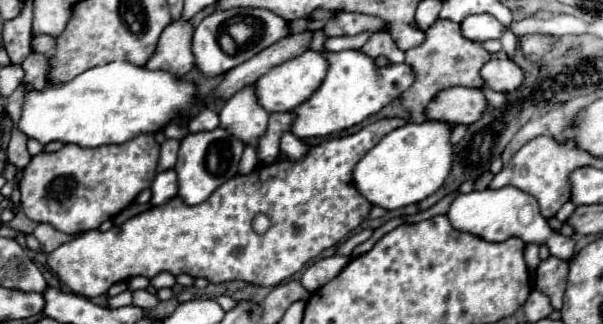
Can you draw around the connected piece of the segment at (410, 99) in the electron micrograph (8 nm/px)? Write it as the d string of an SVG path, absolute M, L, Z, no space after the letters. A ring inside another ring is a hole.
M439 20L425 32L425 42L417 48L409 48L405 52L405 62L415 70L415 82L401 94L403 108L411 114L413 122L425 122L423 110L431 102L431 98L449 86L483 86L485 82L479 76L479 70L485 62L489 62L491 54L473 40L463 38L461 26L453 20Z

